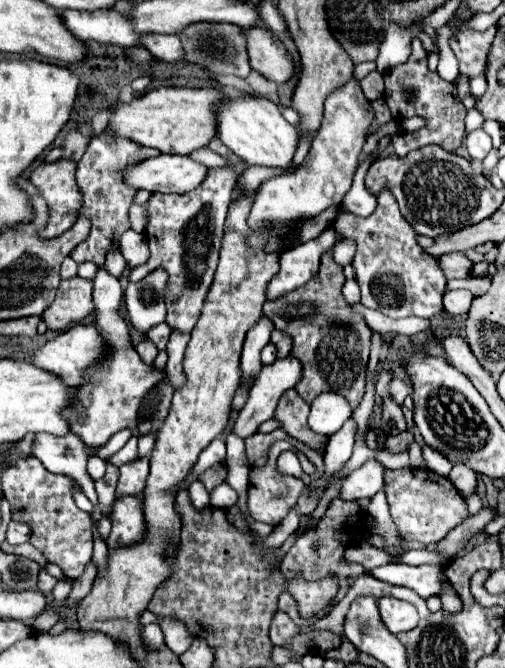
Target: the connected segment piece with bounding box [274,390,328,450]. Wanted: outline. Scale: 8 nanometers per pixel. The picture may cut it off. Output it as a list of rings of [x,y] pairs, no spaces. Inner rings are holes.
[[[288,390],[280,398],[280,404],[276,408],[274,420],[278,420],[280,426],[292,438],[296,438],[296,440],[300,440],[300,442],[304,442],[304,444],[308,444],[308,446],[312,446],[316,450],[324,450],[324,442],[328,438],[310,430],[310,426],[308,426],[308,410],[310,410],[310,406],[298,396],[298,392]]]

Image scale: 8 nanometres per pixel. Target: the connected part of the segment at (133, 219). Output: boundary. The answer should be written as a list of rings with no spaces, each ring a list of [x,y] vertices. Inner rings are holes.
[[[132,206],[130,208],[130,226],[136,232],[144,232],[144,224],[146,224],[146,212],[142,206]]]

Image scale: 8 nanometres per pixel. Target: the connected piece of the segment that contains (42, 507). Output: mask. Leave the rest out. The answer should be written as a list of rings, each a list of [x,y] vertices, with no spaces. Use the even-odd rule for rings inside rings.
[[[34,456],[18,458],[8,464],[2,474],[2,492],[12,506],[12,518],[30,522],[30,544],[38,548],[48,562],[54,562],[70,578],[82,576],[86,564],[92,560],[92,516],[80,510],[72,498],[72,486],[76,482],[64,474],[54,474],[44,468]]]

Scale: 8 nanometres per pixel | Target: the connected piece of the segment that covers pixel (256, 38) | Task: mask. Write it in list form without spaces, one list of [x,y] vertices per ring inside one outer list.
[[[250,26],[250,28],[244,28],[242,34],[246,38],[250,66],[256,72],[266,76],[268,80],[274,80],[276,84],[290,80],[294,66],[286,58],[284,44],[268,28]]]

